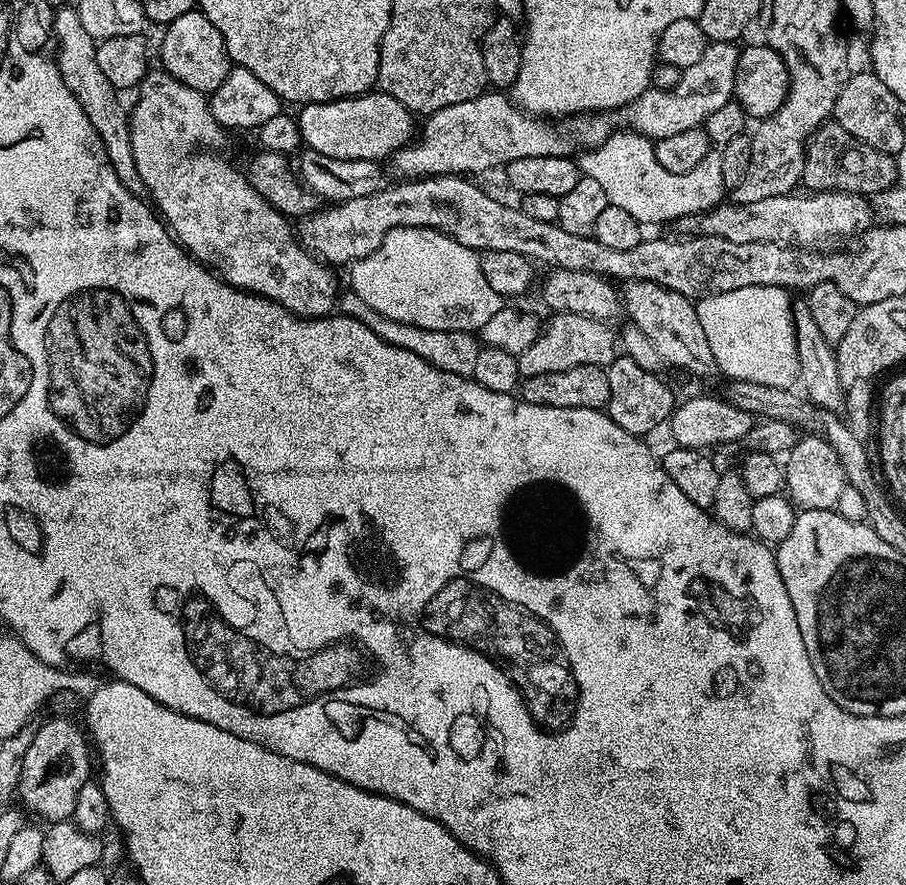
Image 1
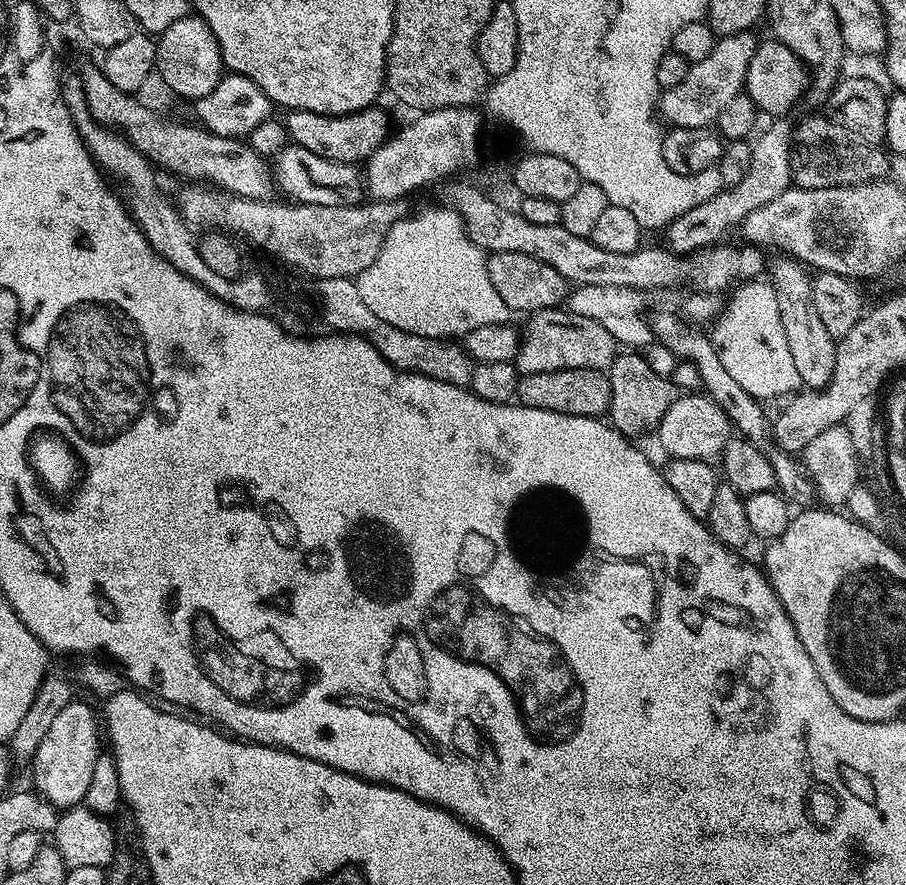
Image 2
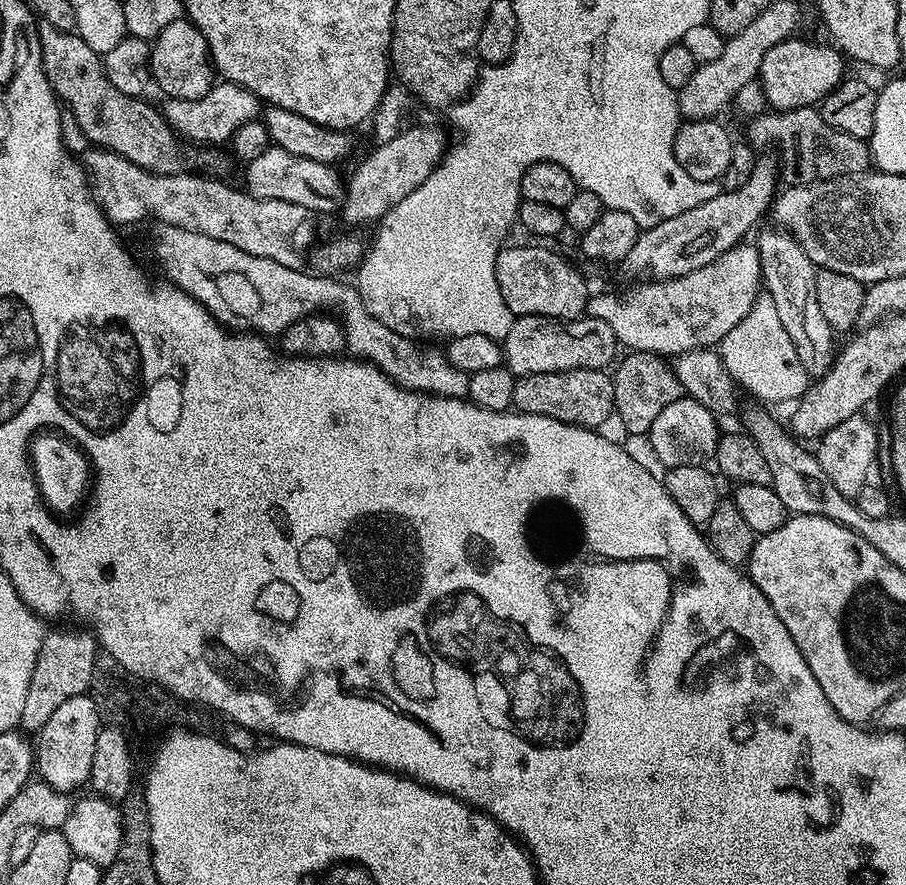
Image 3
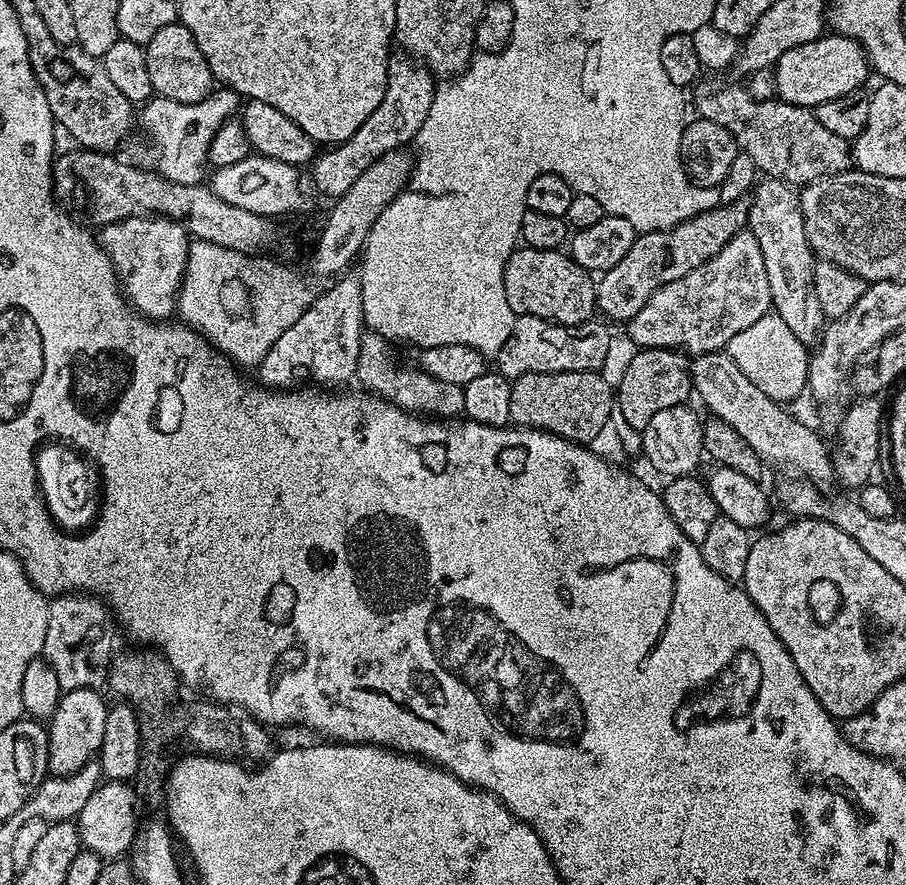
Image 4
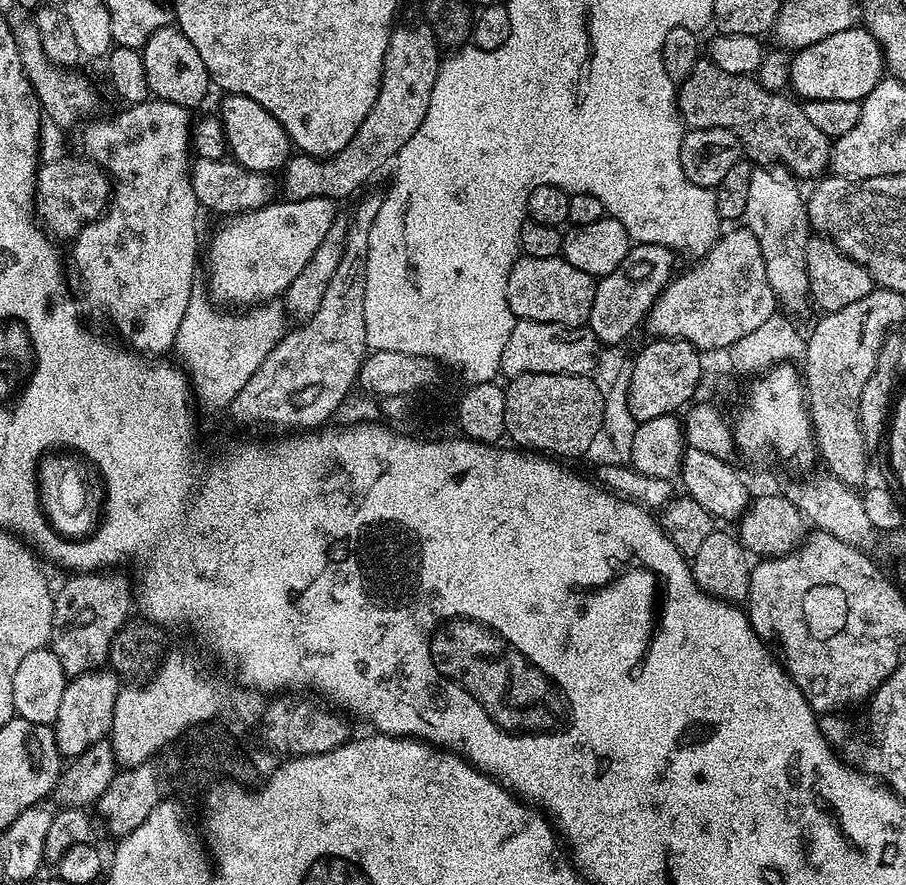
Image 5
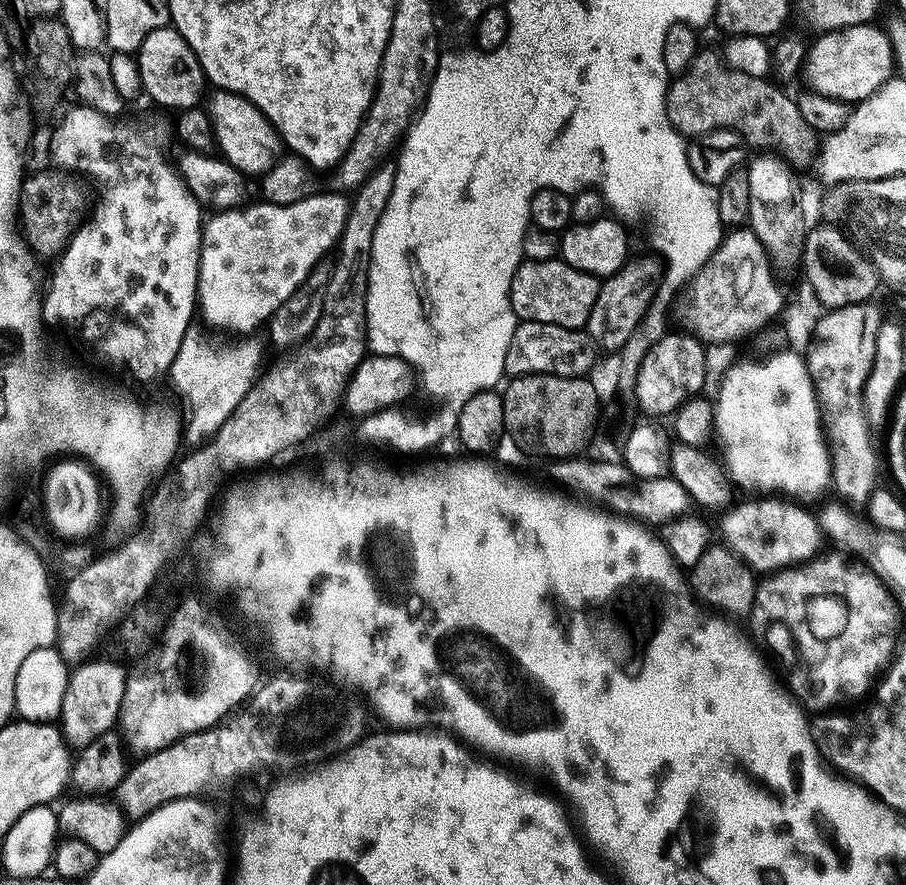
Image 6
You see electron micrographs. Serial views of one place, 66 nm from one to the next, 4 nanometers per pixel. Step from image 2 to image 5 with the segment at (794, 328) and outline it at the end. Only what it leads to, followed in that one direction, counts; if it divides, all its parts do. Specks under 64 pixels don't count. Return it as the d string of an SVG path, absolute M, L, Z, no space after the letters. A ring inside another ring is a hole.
M756 166L750 174L750 194L746 194L743 223L762 246L766 278L774 290L779 307L785 313L804 312L810 308L810 282L806 274L806 246L810 235L808 205L800 193L797 177L787 168Z

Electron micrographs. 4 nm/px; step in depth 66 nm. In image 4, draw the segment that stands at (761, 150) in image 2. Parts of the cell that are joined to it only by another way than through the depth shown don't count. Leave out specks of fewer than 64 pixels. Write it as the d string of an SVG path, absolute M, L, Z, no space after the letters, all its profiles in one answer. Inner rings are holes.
M747 199L736 200L733 204L717 206L694 218L683 220L681 224L668 228L665 232L639 233L626 258L622 258L618 266L599 277L596 285L596 307L599 315L609 316L604 317L609 321L632 320L634 314L638 314L638 310L646 304L650 294L654 294L654 290L690 274L690 270L714 258L718 250L722 250L726 242L734 238L734 234L745 231L748 223L748 206Z

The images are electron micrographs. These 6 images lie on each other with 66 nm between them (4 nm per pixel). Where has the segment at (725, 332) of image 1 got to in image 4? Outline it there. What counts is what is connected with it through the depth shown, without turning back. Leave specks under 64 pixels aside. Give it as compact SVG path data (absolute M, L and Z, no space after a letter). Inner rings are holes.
M778 315L758 318L758 322L754 322L754 326L746 326L742 334L734 334L726 351L738 370L742 370L742 374L746 374L746 378L750 378L750 382L762 390L762 394L774 401L792 400L800 391L803 393L807 389L809 349L794 338L790 326L786 326Z

